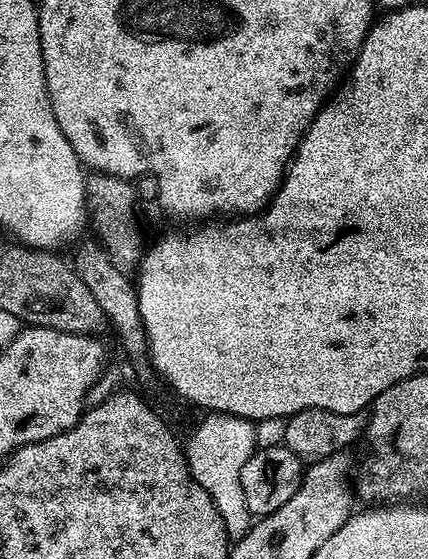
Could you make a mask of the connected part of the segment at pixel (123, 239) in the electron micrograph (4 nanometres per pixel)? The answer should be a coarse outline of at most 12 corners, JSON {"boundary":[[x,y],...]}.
{"boundary":[[91,172],[88,221],[110,262],[142,262],[138,193],[125,177]]}

